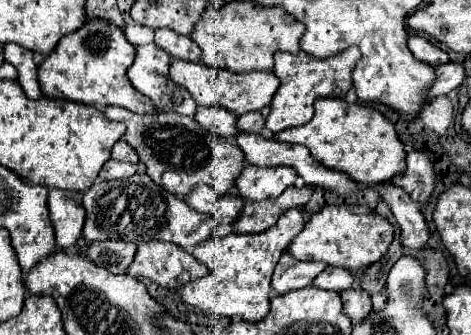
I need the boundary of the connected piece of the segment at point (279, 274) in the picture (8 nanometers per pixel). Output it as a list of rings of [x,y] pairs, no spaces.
[[[285,251],[275,267],[271,287],[283,295],[293,289],[303,289],[307,287],[327,265],[325,263],[301,263],[293,259],[289,251]]]

